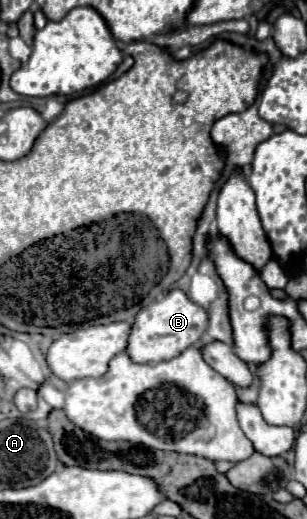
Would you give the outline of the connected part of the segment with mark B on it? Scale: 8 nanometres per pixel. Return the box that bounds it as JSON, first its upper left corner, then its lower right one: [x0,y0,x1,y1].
[125,288,209,364]

